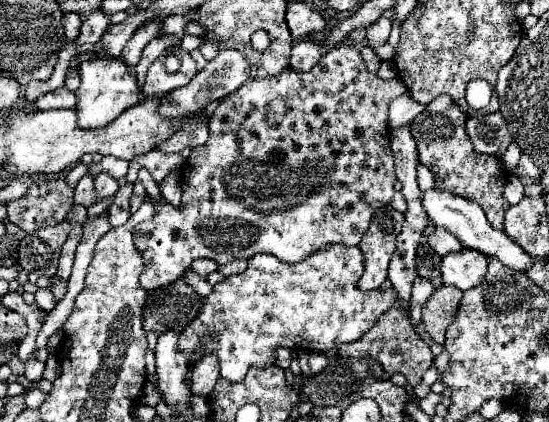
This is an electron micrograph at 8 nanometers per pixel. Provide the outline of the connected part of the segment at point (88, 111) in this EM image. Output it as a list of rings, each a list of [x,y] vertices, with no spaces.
[[[93,58],[89,62],[81,62],[79,66],[81,84],[75,90],[79,102],[77,102],[77,114],[79,114],[79,126],[83,128],[101,128],[113,122],[127,106],[133,106],[139,102],[139,86],[137,78],[133,76],[131,68],[123,62],[123,58]]]

